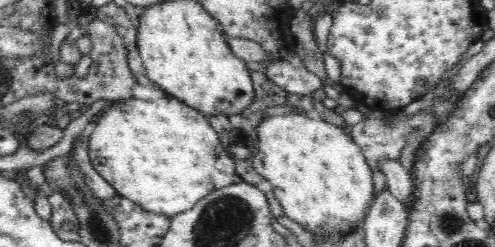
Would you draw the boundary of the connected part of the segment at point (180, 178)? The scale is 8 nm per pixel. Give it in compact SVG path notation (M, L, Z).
M163 96L155 101L130 98L109 104L101 109L101 117L95 118L95 124L88 138L93 168L117 189L117 194L139 203L147 211L172 218L187 209L193 209L193 205L197 205L197 201L211 191L234 184L234 159L224 149L218 133L197 109L192 109L175 97Z

